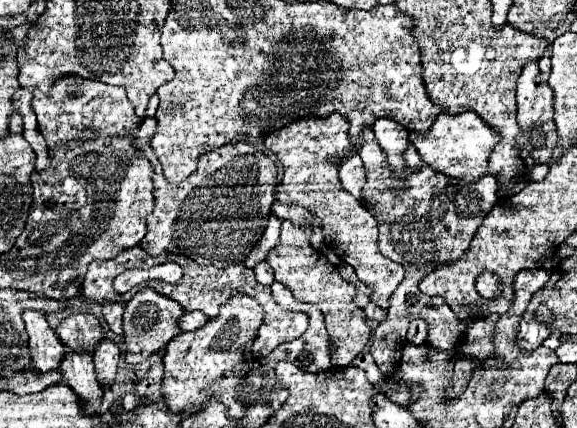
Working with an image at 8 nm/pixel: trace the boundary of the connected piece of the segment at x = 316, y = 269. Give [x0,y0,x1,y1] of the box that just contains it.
[266,221,370,367]

